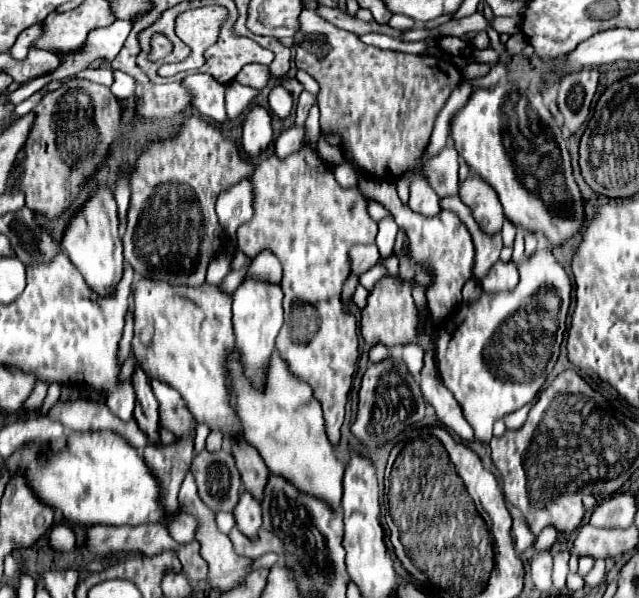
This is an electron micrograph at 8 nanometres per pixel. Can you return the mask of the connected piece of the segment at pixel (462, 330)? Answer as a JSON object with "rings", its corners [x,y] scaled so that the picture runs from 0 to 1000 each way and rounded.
{"rings":[[[844,418],[818,441],[812,441],[812,475],[797,488],[756,492],[746,505],[728,508],[715,525],[696,538],[681,569],[684,615],[696,645],[709,656],[712,669],[725,682],[728,702],[743,722],[743,736],[762,742],[772,729],[772,706],[797,689],[834,672],[856,629],[862,625],[875,579],[884,559],[884,532],[894,508],[894,468],[881,445],[865,431],[859,418]]]}

